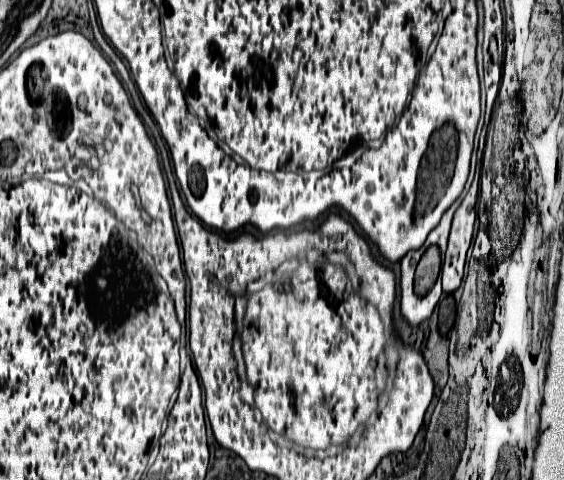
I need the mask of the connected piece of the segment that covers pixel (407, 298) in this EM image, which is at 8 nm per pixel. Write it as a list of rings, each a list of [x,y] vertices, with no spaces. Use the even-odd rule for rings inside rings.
[[[411,251],[409,255],[405,255],[405,259],[401,259],[401,267],[403,267],[403,273],[401,273],[401,317],[411,327],[417,327],[425,319],[429,319],[435,305],[439,303],[439,297],[441,297],[441,281],[425,297],[415,295],[415,291],[413,291],[413,273],[421,259],[421,253],[423,251]]]

